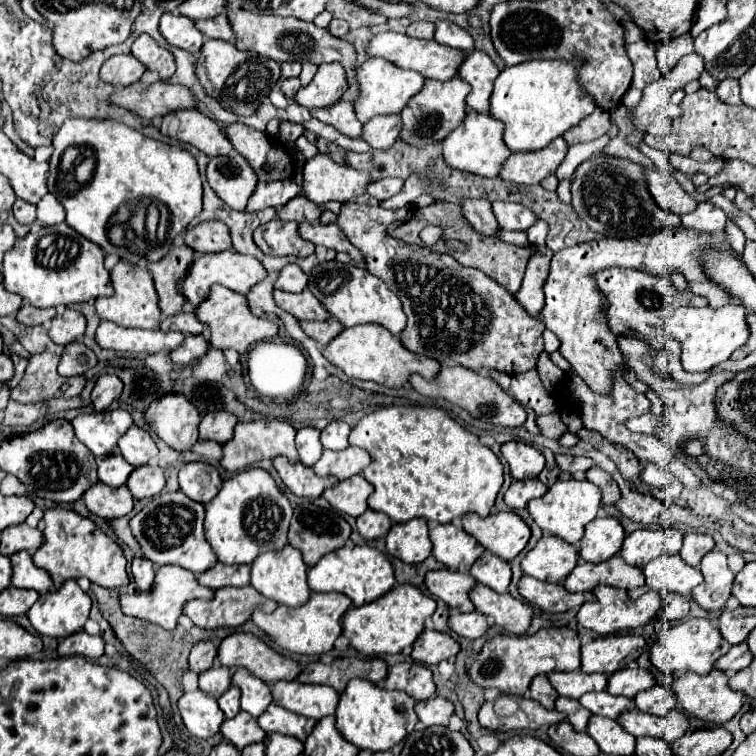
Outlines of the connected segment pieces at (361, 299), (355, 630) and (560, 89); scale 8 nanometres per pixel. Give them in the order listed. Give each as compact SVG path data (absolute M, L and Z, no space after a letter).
M338 261L320 263L310 273L310 291L322 301L322 305L336 317L344 327L378 323L384 325L392 335L400 335L406 327L406 315L402 311L402 301L372 273L360 269L352 263L344 265Z
M404 583L392 587L386 595L378 597L372 603L362 607L350 607L342 617L342 635L350 641L350 645L362 655L384 655L384 653L400 653L404 647L412 645L416 637L424 629L424 619L436 611L436 601L426 597L418 587Z
M576 57L524 61L506 67L498 75L490 99L490 115L504 121L504 141L512 153L546 147L554 137L564 135L570 127L578 125L596 109L590 93L584 93L584 87L578 83L578 72L582 64Z

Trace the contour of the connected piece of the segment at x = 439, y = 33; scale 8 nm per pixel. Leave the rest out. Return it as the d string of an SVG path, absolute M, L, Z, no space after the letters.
M448 19L436 21L434 39L438 43L444 43L444 45L450 45L450 47L456 47L456 49L462 49L466 53L472 53L474 51L474 39L472 39L472 35L466 29L458 27L454 21L448 21Z

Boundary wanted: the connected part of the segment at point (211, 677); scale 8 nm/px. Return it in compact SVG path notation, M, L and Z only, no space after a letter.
M212 667L200 673L200 689L212 697L220 697L230 687L230 669L228 667Z

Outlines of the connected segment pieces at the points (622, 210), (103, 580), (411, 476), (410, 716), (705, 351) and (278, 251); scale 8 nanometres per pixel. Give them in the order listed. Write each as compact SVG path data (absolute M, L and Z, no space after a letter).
M592 155L576 169L572 177L572 207L586 225L602 235L614 239L630 239L656 233L660 229L684 229L680 217L656 205L648 191L644 165L612 155Z
M52 507L44 511L44 543L32 555L32 561L46 569L56 587L60 587L68 579L88 577L92 583L100 587L120 587L128 585L126 575L126 557L116 541L112 541L92 519L82 517L64 507Z
M390 405L364 415L350 431L350 445L370 453L372 463L362 471L374 487L368 507L386 513L392 523L424 517L450 523L468 511L488 515L502 487L504 465L474 433L456 423L444 409L420 405Z
M352 679L348 681L346 691L340 695L336 709L336 727L346 741L358 745L358 749L368 751L388 751L400 743L408 733L412 733L418 717L414 713L416 701L404 691L382 689L372 681Z
M722 305L722 307L678 307L670 321L670 333L682 343L682 367L690 373L708 371L712 365L726 361L732 351L742 347L750 337L746 323L744 305Z
M272 219L270 223L260 225L254 231L256 245L268 253L274 255L300 255L308 257L314 253L314 245L300 237L298 223L284 223L280 219Z

